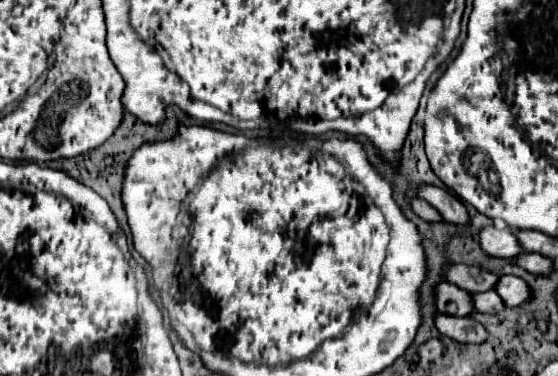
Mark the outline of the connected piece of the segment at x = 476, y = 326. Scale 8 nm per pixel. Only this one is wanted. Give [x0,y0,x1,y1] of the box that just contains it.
[436,315,488,343]

